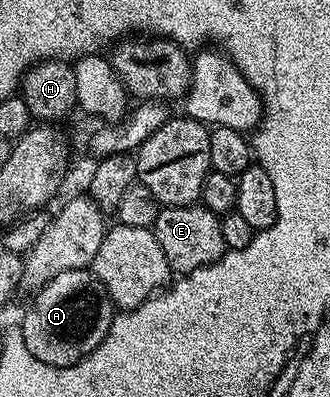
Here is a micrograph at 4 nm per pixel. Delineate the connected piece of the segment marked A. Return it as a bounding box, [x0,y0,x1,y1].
[18,268,114,366]

